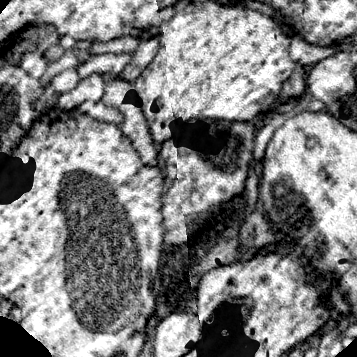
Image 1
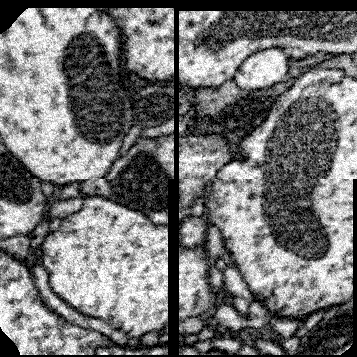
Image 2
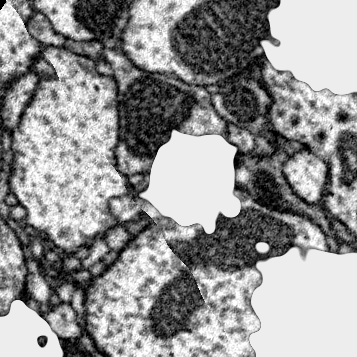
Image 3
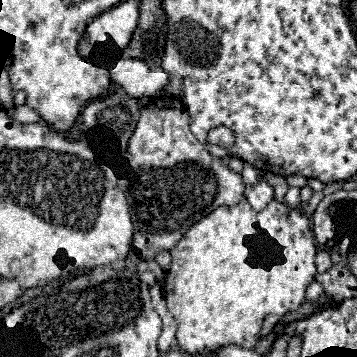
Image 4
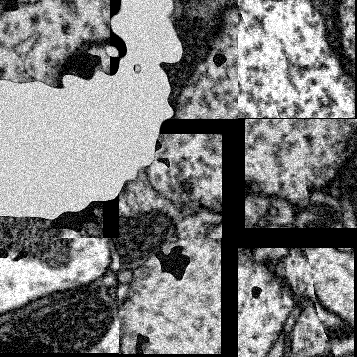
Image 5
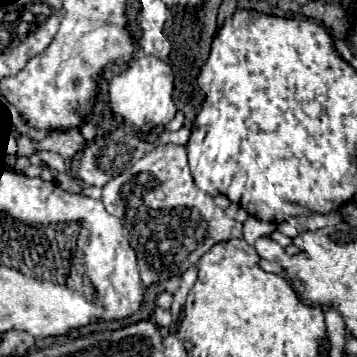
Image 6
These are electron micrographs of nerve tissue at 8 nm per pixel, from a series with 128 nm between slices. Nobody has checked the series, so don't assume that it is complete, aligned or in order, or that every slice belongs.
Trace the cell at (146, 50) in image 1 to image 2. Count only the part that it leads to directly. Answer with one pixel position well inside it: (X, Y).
(229, 318)

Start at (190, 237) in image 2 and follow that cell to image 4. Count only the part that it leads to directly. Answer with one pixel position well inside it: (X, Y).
(259, 197)

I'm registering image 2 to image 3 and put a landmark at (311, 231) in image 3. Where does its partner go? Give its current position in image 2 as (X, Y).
(315, 85)

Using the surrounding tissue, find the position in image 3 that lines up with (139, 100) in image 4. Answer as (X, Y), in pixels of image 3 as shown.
(254, 143)

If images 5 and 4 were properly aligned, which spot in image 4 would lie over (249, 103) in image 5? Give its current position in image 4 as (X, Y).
(254, 61)

